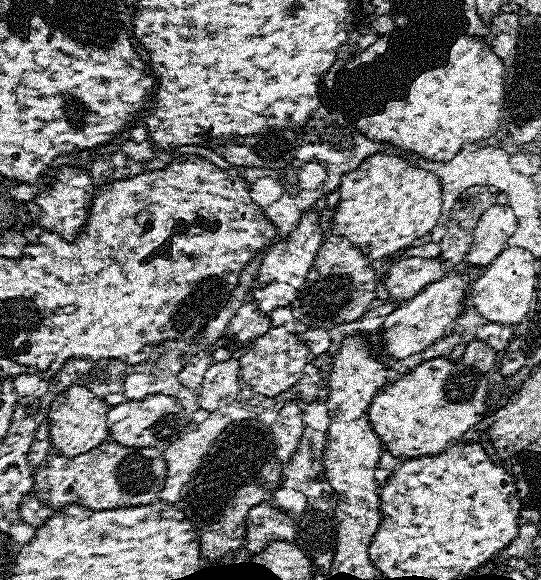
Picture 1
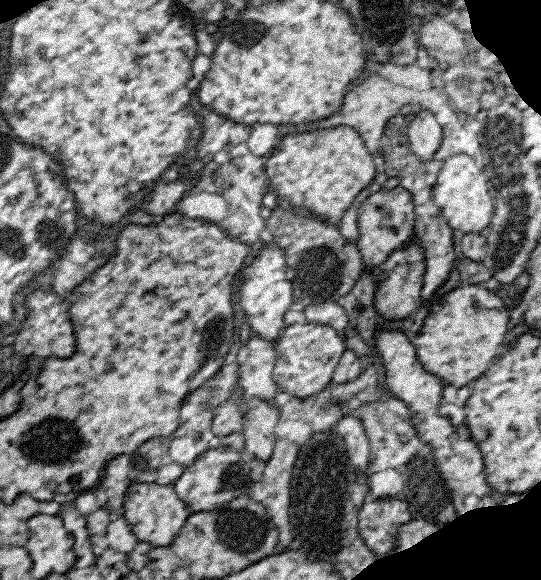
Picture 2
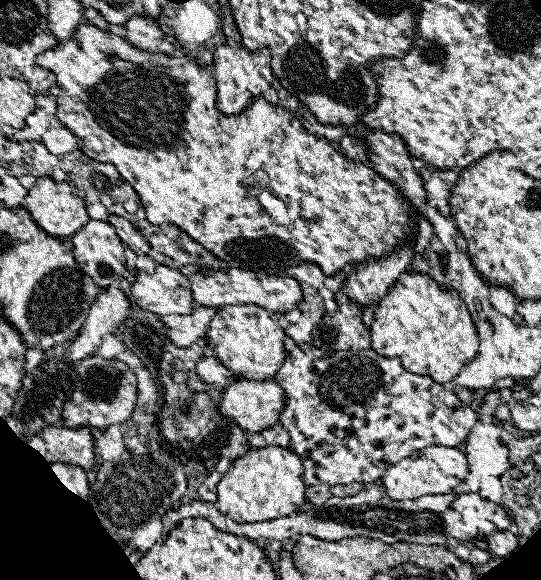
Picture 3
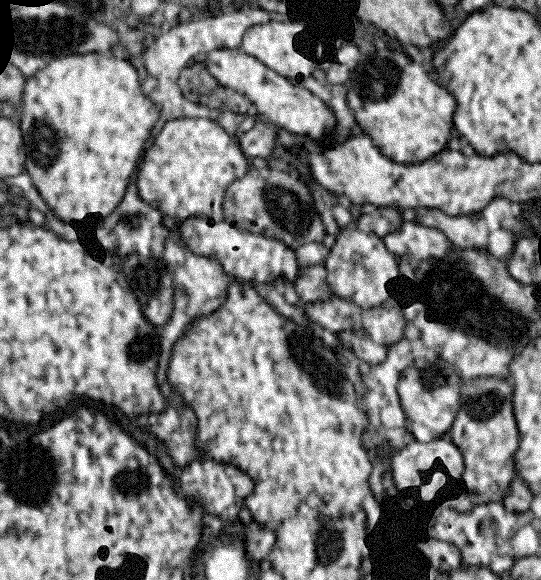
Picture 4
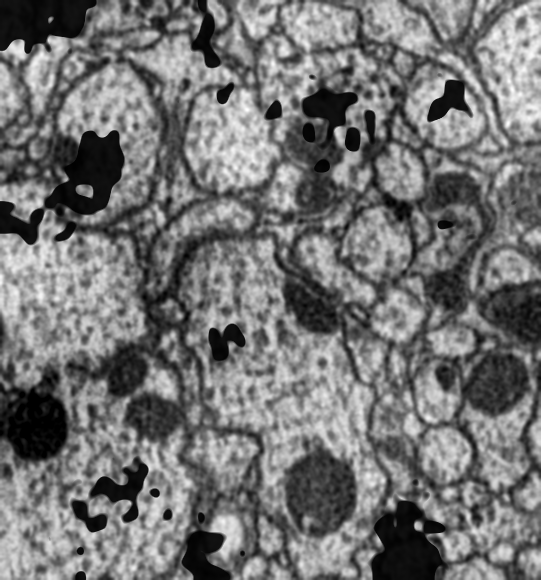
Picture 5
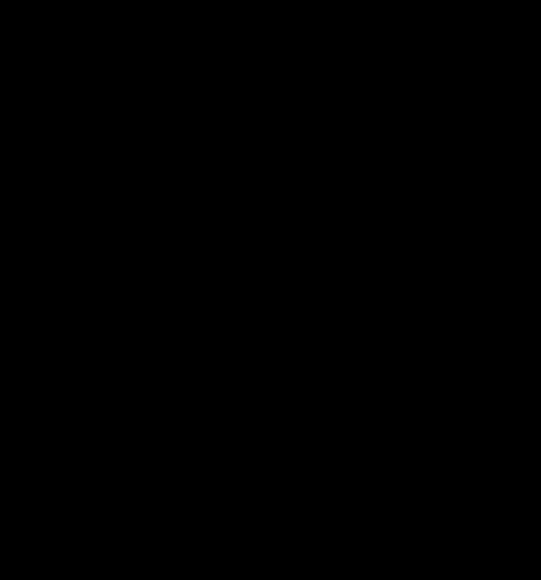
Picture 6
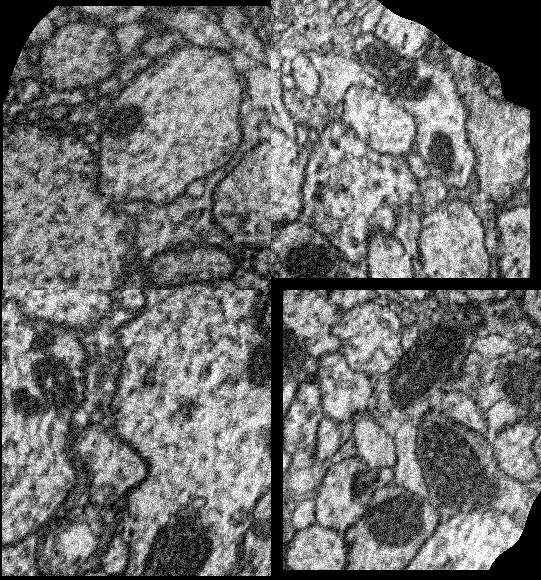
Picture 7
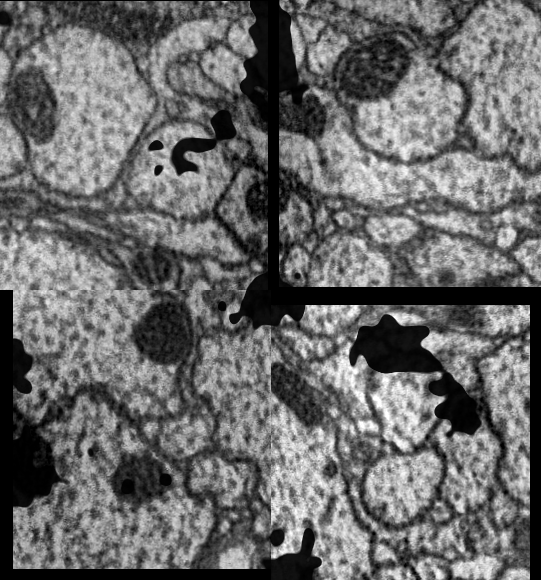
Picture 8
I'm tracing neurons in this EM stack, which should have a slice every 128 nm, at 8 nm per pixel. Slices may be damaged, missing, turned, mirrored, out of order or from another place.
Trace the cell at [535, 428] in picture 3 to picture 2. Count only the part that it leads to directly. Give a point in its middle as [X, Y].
[424, 135]

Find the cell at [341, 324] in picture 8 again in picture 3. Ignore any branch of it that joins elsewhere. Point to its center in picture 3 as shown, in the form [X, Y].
[247, 338]

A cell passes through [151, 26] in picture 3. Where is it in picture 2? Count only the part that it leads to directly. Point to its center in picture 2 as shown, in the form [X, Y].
[7, 403]

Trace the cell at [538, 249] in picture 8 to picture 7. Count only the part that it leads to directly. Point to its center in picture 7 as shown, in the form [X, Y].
[512, 447]

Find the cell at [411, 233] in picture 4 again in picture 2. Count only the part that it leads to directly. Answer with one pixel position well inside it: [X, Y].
[350, 428]

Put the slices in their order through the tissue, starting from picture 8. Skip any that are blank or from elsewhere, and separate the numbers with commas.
8, 4, 1, 2, 7, 5, 3

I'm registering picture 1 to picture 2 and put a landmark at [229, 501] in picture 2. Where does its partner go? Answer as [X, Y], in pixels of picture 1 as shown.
[144, 448]

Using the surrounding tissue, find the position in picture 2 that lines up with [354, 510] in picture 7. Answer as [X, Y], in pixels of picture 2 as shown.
[212, 501]

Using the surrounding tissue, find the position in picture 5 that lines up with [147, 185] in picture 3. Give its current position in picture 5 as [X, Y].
[358, 423]

